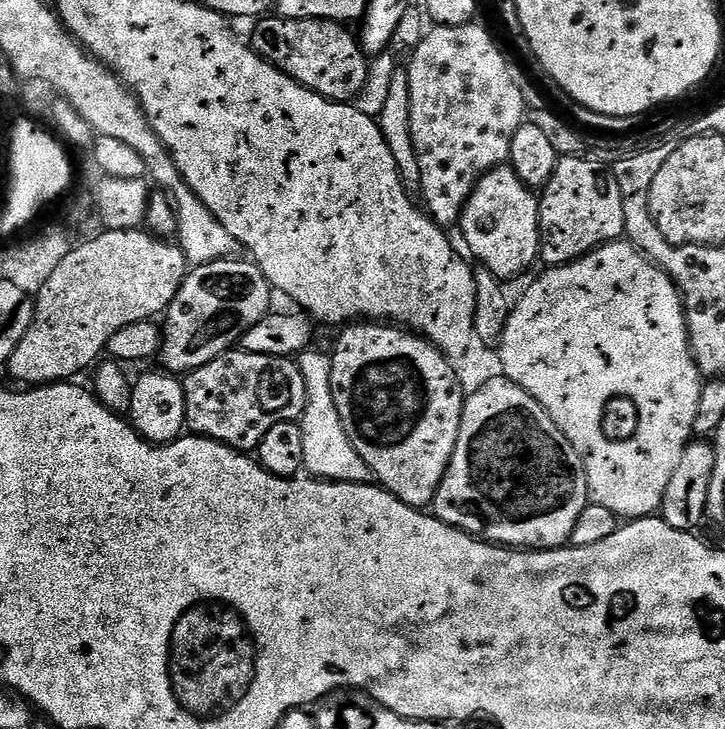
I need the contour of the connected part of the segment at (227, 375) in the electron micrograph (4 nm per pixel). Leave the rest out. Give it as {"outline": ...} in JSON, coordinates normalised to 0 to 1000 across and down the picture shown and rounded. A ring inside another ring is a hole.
{"outline":[[[335,480],[308,483],[284,502],[270,505],[252,517],[258,586],[269,597],[283,598],[286,604],[298,604],[326,620],[352,621],[372,588],[396,572],[392,571],[397,565],[396,557],[381,549],[381,531],[385,527],[397,527],[403,520],[407,523],[410,516],[410,501],[390,488],[363,488]]]}

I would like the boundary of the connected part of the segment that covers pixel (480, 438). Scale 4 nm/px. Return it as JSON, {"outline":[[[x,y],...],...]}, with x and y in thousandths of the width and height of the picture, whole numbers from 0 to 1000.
{"outline":[[[691,519],[670,524],[657,539],[644,545],[637,562],[632,606],[626,612],[626,623],[621,628],[615,650],[601,674],[601,684],[599,687],[599,706],[601,712],[615,716],[628,724],[636,724],[640,730],[670,741],[676,746],[691,746],[695,752],[720,752],[724,754],[775,752],[788,742],[792,733],[792,716],[797,716],[797,705],[803,705],[803,700],[812,689],[811,657],[808,656],[808,645],[806,643],[803,628],[794,621],[792,612],[781,601],[781,595],[775,595],[775,590],[770,590],[770,584],[759,573],[759,568],[753,568],[750,558],[730,538],[716,532],[706,521]]]}

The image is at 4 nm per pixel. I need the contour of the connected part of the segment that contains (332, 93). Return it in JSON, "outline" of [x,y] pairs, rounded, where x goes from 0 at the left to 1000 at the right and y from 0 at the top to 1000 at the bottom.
{"outline":[[[364,25],[348,44],[345,64],[366,85],[393,99],[418,121],[437,126],[452,137],[490,139],[490,132],[508,115],[508,82],[495,53],[462,27],[393,27]]]}

